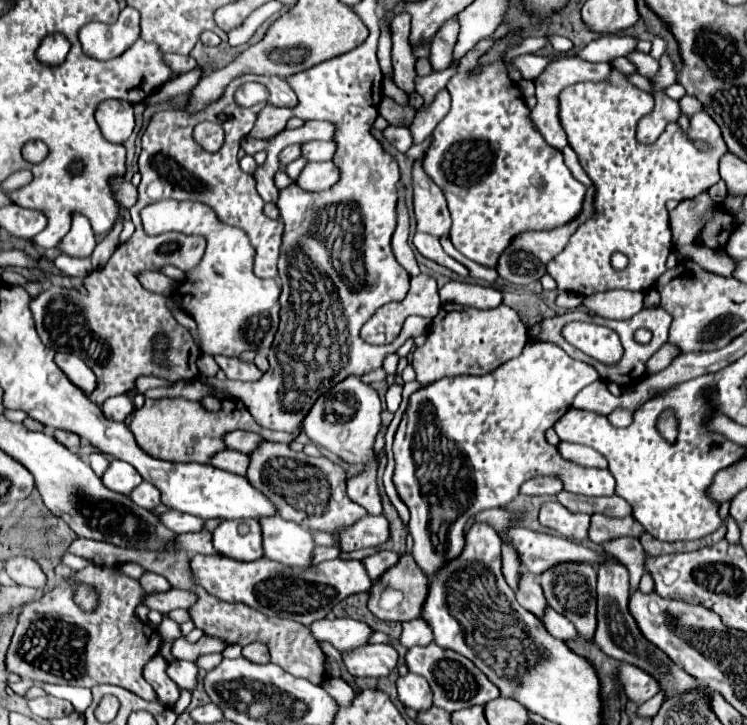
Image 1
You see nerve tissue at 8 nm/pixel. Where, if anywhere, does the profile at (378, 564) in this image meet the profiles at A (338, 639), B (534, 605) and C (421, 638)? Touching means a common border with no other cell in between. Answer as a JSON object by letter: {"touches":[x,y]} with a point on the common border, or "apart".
{"A":"apart","B":"apart","C":"apart"}

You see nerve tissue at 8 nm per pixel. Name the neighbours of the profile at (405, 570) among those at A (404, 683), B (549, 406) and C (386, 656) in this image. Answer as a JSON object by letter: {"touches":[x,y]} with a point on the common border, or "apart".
{"A":"apart","B":{"touches":[419,566]},"C":"apart"}

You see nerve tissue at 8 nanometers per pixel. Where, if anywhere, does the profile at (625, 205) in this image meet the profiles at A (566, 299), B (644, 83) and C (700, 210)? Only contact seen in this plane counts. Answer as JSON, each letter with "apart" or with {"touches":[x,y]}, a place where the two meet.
{"A":{"touches":[572,291]},"B":{"touches":[638,87]},"C":{"touches":[670,230]}}

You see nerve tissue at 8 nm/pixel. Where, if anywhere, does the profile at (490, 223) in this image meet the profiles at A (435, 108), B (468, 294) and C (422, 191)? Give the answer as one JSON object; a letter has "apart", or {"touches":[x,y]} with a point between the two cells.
{"A":{"touches":[446,113]},"B":"apart","C":{"touches":[442,193]}}

